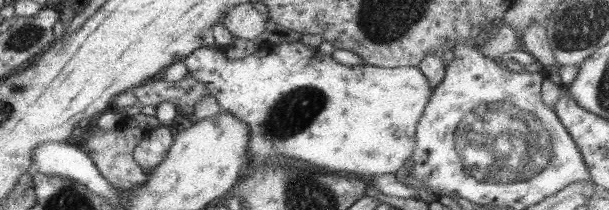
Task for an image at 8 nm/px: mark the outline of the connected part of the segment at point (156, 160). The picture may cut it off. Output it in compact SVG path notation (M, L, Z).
M157 126L148 131L134 149L134 159L145 172L151 171L161 163L173 145L173 133L169 126Z

